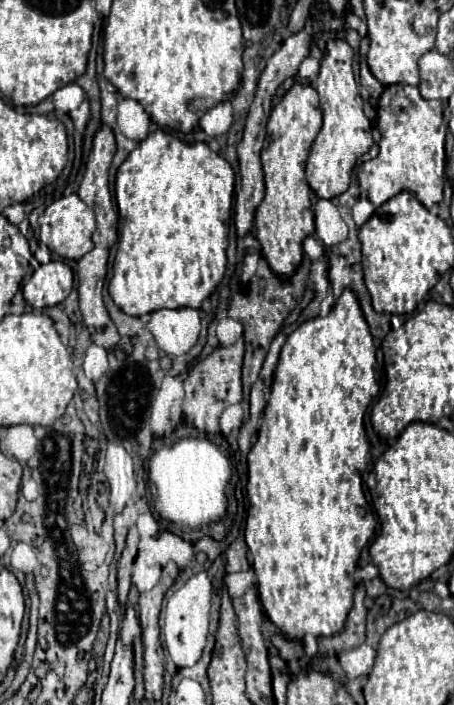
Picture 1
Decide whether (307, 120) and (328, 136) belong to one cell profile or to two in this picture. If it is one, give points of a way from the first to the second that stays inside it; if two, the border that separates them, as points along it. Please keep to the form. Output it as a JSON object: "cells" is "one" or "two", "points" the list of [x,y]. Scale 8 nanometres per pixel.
{"cells":"two","points":[[314,86],[319,96],[319,107],[321,108],[323,124],[317,138],[313,141],[309,158],[307,159],[306,178],[318,198]]}

